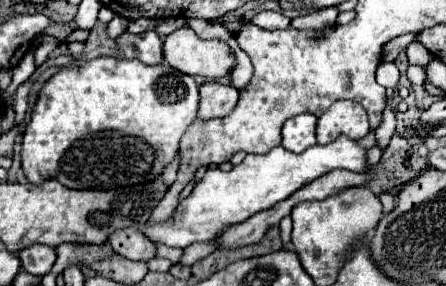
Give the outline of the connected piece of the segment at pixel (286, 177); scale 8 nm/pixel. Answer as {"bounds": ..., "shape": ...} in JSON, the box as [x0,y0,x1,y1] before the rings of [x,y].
{"bounds":[143,137,367,249],"shape":[[[339,137],[327,145],[313,145],[303,153],[291,153],[281,145],[271,149],[265,155],[247,155],[239,165],[231,171],[207,169],[203,179],[193,187],[193,193],[177,205],[177,211],[171,221],[159,225],[145,225],[143,233],[151,241],[165,243],[169,247],[185,249],[191,243],[209,241],[227,225],[243,223],[255,213],[267,211],[279,201],[291,197],[297,189],[309,185],[311,181],[327,175],[333,169],[347,169],[355,173],[367,171],[367,147],[351,137]]]}

